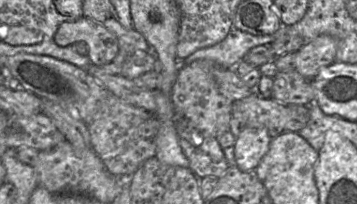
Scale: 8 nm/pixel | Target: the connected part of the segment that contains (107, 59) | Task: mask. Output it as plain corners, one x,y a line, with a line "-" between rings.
81,17
79,19
63,22
58,27
54,42
59,46
69,46
83,41
88,46
88,54
91,63
102,66
111,63
118,54
118,38
109,32
102,24

